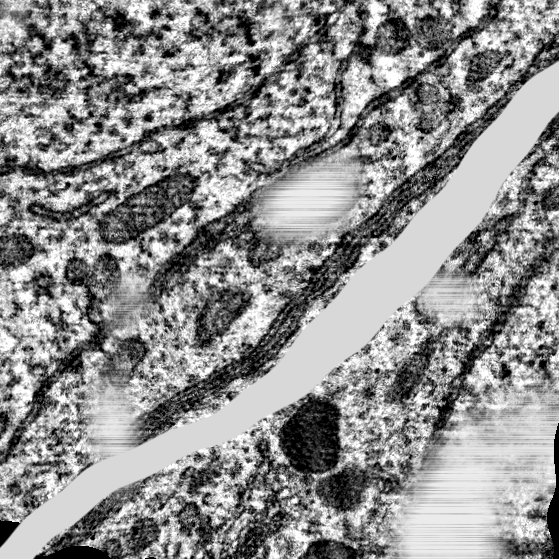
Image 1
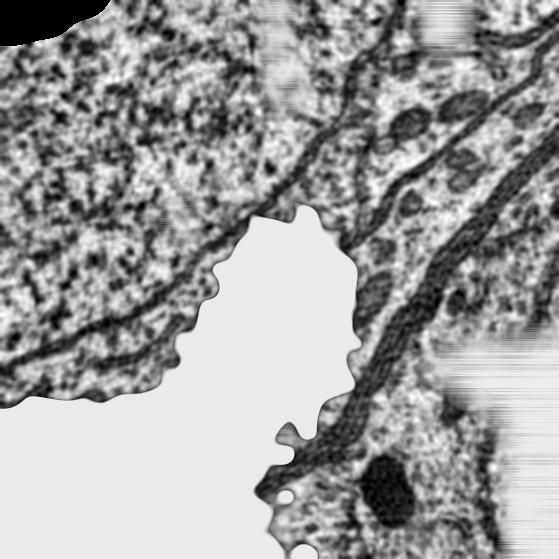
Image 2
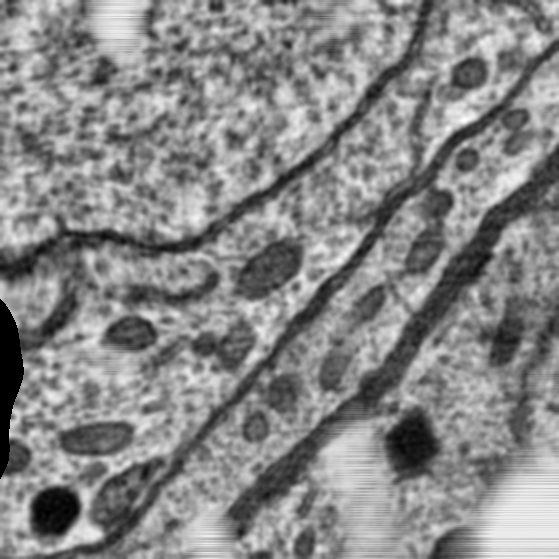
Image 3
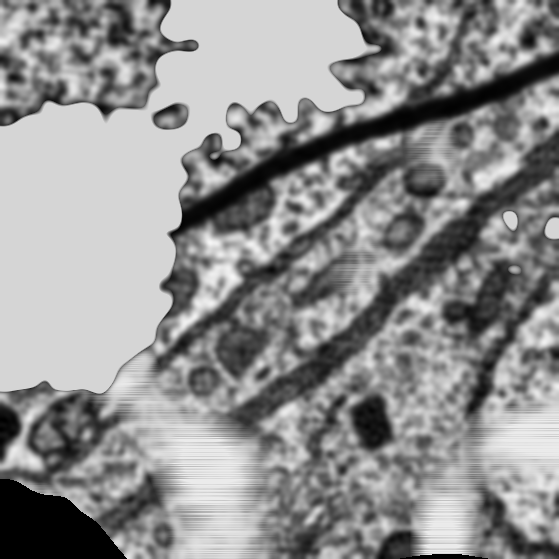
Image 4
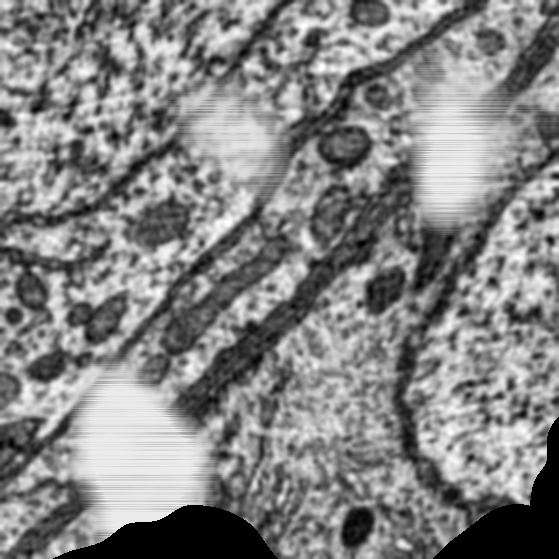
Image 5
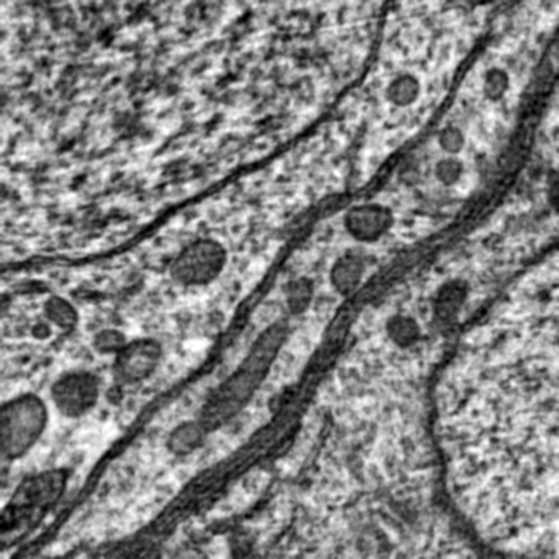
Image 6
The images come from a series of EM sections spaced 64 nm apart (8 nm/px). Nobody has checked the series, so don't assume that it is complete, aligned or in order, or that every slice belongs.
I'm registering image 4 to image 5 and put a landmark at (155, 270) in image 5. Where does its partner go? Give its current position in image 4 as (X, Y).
(226, 262)

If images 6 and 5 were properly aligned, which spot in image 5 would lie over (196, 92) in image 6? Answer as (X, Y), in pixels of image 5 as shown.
(144, 26)

